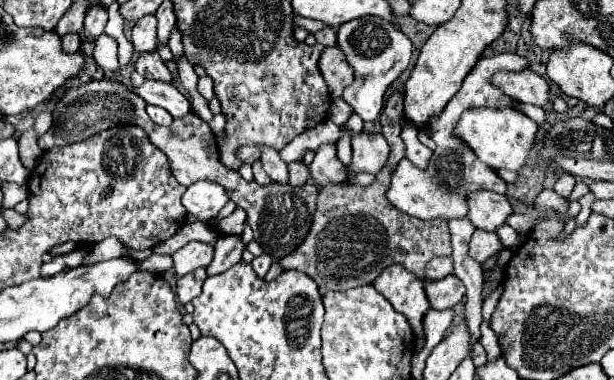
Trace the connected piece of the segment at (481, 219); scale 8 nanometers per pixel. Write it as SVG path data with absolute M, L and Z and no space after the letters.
M494 191L470 193L468 205L470 205L468 219L474 223L476 229L484 231L496 231L514 213L514 205L510 203L510 199Z

